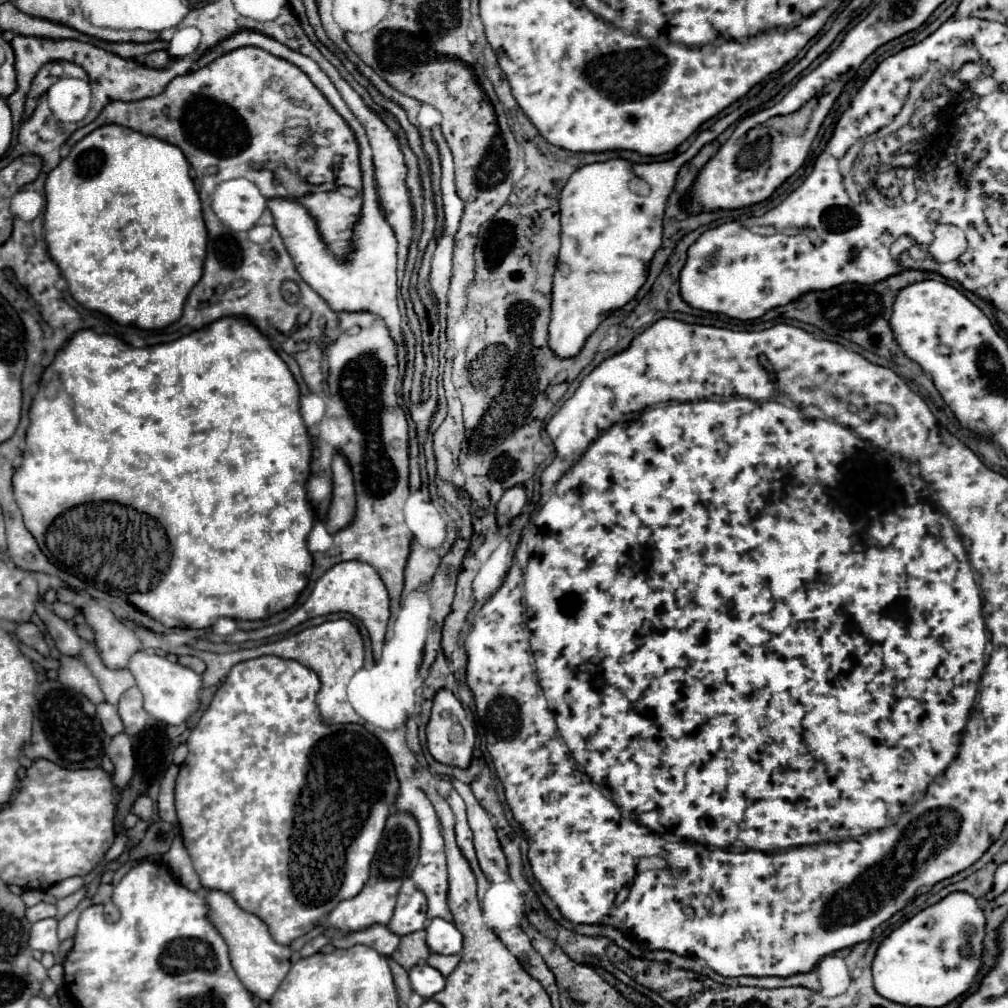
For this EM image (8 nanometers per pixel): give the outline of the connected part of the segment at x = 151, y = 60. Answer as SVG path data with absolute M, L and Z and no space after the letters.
M152 51L146 55L144 65L152 67L152 69L162 69L162 67L166 67L168 61L170 61L170 55L166 51Z

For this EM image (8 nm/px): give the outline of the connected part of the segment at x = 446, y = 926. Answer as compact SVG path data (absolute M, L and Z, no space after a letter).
M432 919L426 927L426 945L438 955L456 955L462 949L462 933L444 919Z

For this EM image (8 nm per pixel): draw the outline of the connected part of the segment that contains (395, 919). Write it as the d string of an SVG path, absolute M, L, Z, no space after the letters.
M414 891L412 895L398 895L398 903L394 907L394 915L388 923L388 929L398 937L420 931L428 925L426 917L426 899L422 891Z

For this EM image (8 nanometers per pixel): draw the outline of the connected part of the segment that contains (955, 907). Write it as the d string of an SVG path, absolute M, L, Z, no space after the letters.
M956 891L894 929L878 947L872 973L874 989L906 1007L944 1007L964 995L982 967L986 917L968 893Z

